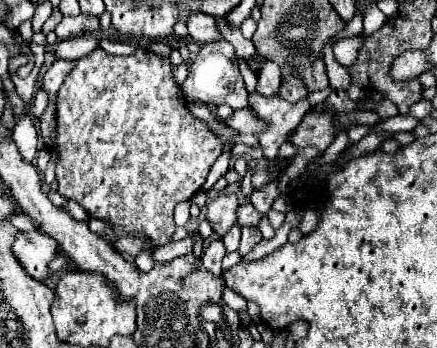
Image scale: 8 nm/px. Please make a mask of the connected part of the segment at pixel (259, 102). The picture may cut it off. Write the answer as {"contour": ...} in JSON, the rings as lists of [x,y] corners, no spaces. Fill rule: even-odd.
{"contour":[[[251,94],[249,98],[253,110],[257,116],[269,122],[269,130],[259,134],[261,150],[265,158],[275,158],[277,148],[287,140],[287,134],[301,122],[301,118],[309,112],[309,100],[305,98],[303,102],[283,102],[283,98],[275,96],[261,96],[261,94]]]}

